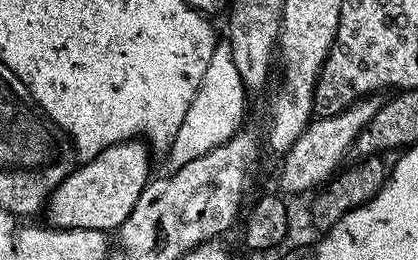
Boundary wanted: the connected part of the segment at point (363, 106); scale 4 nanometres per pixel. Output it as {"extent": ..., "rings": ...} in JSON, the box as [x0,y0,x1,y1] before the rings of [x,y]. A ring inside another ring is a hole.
{"extent":[281,96,378,195],"rings":[[[366,96],[358,98],[343,112],[339,112],[335,116],[314,117],[310,121],[309,127],[299,136],[299,140],[295,140],[293,147],[283,155],[282,162],[285,163],[281,166],[281,186],[286,190],[284,193],[289,195],[301,194],[304,190],[309,189],[312,191],[332,178],[342,165],[341,160],[345,153],[354,147],[361,129],[369,123],[371,116],[375,116],[378,105],[376,97]]]}

